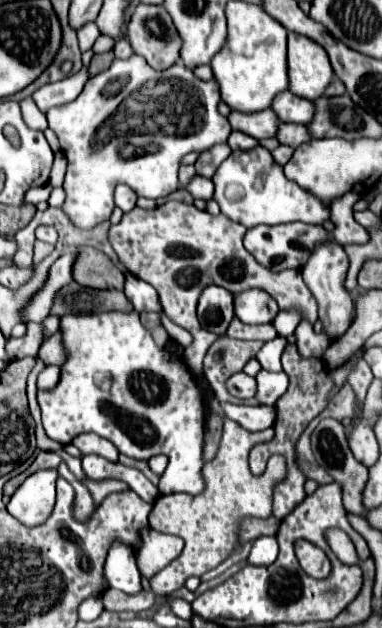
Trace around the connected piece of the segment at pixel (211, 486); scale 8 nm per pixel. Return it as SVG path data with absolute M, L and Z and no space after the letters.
M225 420L223 426L223 440L221 448L217 450L217 456L207 462L201 470L205 480L205 490L197 496L177 492L165 496L165 532L173 536L185 538L185 548L179 558L175 558L165 570L157 572L151 578L151 590L142 590L139 594L129 595L125 592L105 592L103 594L103 606L105 610L113 612L145 612L153 608L155 596L169 596L175 590L179 590L189 576L201 576L207 570L221 564L235 548L235 538L239 530L239 522L243 516L255 516L255 518L267 518L271 516L271 504L273 504L273 484L261 480L259 476L253 476L249 470L249 450L257 442L265 442L273 438L273 430L261 430L261 432L249 432L243 426L239 426L233 420Z

